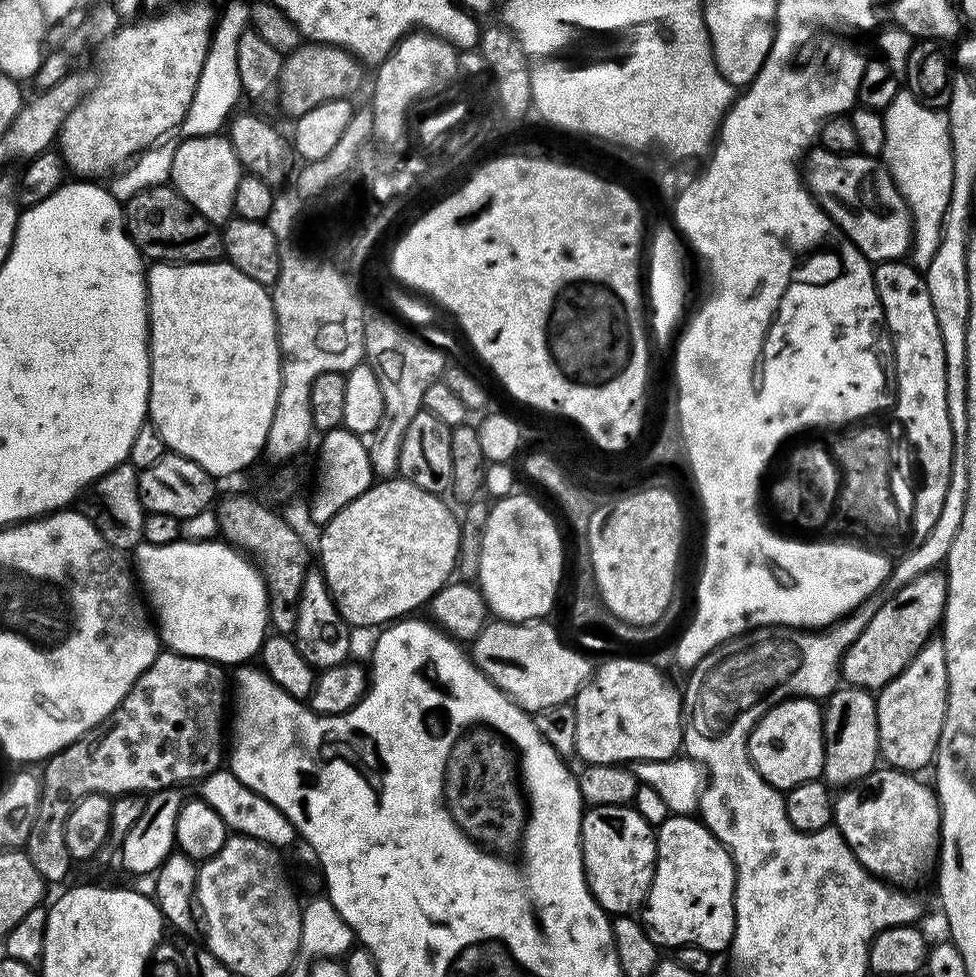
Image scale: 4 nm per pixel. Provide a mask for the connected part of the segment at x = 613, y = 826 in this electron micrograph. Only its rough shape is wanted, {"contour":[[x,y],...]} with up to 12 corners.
{"contour":[[622,804],[580,822],[584,876],[609,914],[635,913],[656,833]]}

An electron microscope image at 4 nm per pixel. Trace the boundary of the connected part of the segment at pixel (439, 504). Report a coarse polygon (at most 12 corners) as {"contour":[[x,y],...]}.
{"contour":[[403,478],[319,529],[338,614],[372,628],[429,603],[460,524]]}

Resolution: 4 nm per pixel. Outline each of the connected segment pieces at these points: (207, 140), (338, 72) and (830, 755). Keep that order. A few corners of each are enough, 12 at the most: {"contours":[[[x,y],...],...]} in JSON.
{"contours":[[[223,135],[189,136],[170,184],[215,226],[233,219],[242,167]],[[336,44],[285,55],[274,96],[289,118],[351,97],[361,61]],[[840,686],[824,713],[824,775],[833,789],[881,759],[876,696]]]}

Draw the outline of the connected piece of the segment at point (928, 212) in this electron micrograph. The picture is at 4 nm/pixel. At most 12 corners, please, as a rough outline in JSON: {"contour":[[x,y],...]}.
{"contour":[[900,90],[882,160],[930,266],[953,188],[948,118]]}

